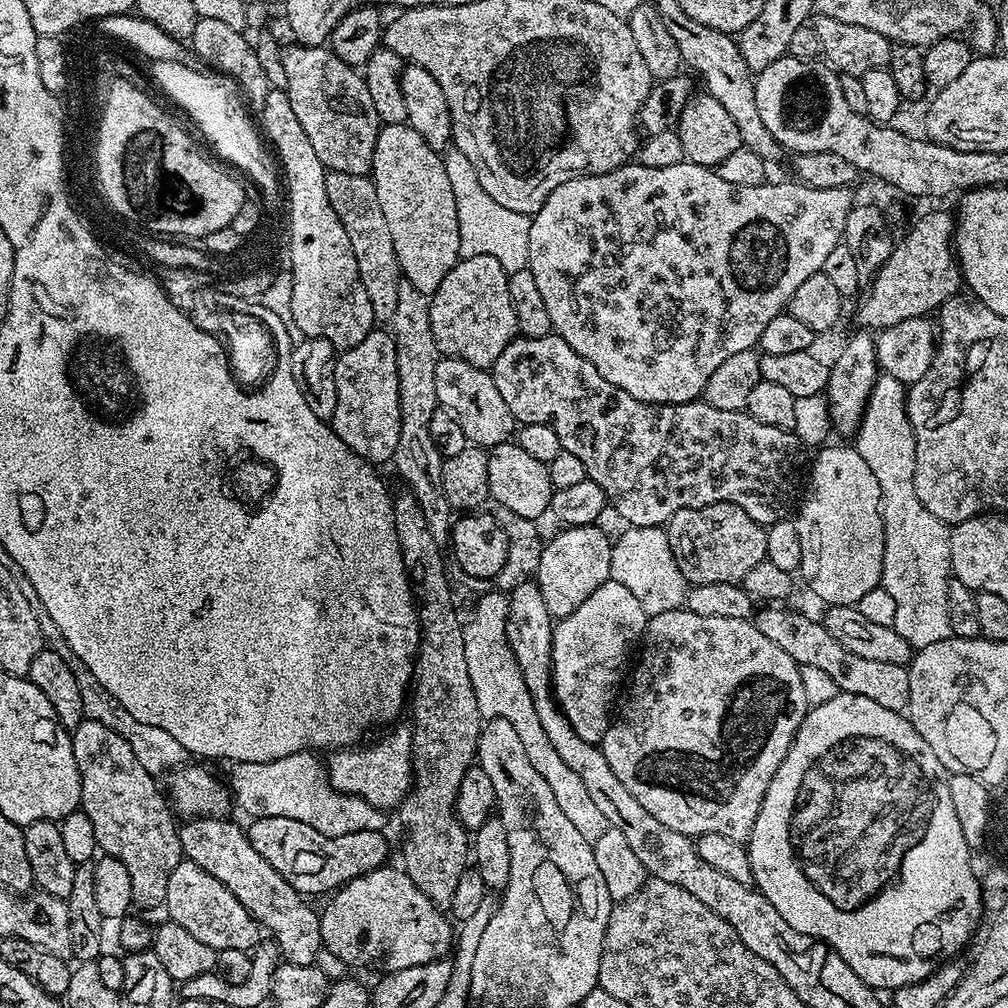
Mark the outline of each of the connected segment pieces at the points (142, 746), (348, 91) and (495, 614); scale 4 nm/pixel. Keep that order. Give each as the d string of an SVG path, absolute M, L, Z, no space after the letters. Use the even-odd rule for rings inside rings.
M69 651L63 657L70 666L70 670L74 670L74 678L78 678L78 690L82 690L82 710L85 717L94 722L102 722L102 726L110 726L110 730L122 734L122 738L126 738L126 742L130 742L130 750L134 750L135 758L148 773L160 776L164 770L168 772L183 767L189 761L190 754L185 747L176 738L171 737L166 730L159 729L158 726L146 726L144 722L138 722L138 718L134 718L134 714L126 714L126 710L122 710L122 706L118 702L118 698L111 696L94 678L94 674L90 674L90 670L86 670L86 666L82 666L82 658L78 658Z
M297 43L291 47L282 51L286 91L294 115L298 117L298 122L302 122L302 130L306 130L310 146L314 146L314 154L318 154L327 171L369 175L382 125L378 110L374 110L370 90L366 90L363 75L342 62L331 47Z
M493 591L486 593L477 602L472 617L469 620L467 617L466 623L463 625L464 641L466 642L466 670L470 674L470 682L474 686L474 698L478 698L480 715L484 718L501 716L506 718L506 722L510 722L510 726L514 726L514 731L517 732L522 746L526 746L526 755L529 756L530 763L534 765L534 770L538 770L538 774L542 774L542 778L546 778L546 783L550 785L550 790L553 792L555 800L558 801L562 814L566 814L566 819L576 827L582 838L594 842L598 838L602 838L602 834L606 834L609 827L608 820L602 815L602 810L598 810L598 805L590 799L586 786L582 786L582 778L578 778L578 774L574 774L574 770L570 770L570 766L566 766L566 762L562 762L562 758L558 758L558 750L554 750L554 746L550 746L550 738L546 738L546 730L542 730L542 722L538 722L538 710L534 710L530 690L526 690L526 682L522 682L522 670L518 670L514 650L510 648L510 642L506 636L508 596L503 591Z

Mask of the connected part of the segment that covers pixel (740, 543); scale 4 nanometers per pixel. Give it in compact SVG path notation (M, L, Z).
M714 502L701 508L683 508L666 525L670 550L689 585L710 582L740 584L758 562L766 559L766 528L754 522L742 506Z

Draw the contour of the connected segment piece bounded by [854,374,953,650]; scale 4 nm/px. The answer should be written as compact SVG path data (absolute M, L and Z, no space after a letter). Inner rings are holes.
M883 374L877 376L874 390L870 394L867 406L864 408L864 417L860 423L860 428L854 437L854 447L858 454L862 454L862 462L866 462L866 466L870 466L870 474L874 474L874 478L878 478L878 486L880 487L880 513L884 519L884 569L880 579L883 588L890 590L891 596L894 597L894 606L898 606L898 610L894 614L892 627L896 629L898 634L902 634L902 638L906 638L906 642L910 642L910 646L914 650L925 648L934 642L942 642L942 638L952 635L950 630L950 610L948 609L948 585L953 579L952 534L949 525L944 524L938 518L934 518L934 514L930 514L930 510L926 510L926 506L922 506L922 502L918 502L918 490L914 490L914 466L916 465L914 430L910 426L910 418L908 417L908 393L906 386L902 382L898 382L898 378Z

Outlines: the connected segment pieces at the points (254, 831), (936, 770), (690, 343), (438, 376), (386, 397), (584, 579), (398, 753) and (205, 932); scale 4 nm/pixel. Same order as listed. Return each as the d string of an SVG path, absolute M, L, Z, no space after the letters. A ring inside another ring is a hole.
M257 816L247 825L248 840L274 866L276 876L305 897L331 894L343 888L354 878L375 868L383 868L389 863L388 840L383 831L358 830L354 834L327 836L318 834L314 826L298 822L295 818L277 816Z
M840 692L830 698L830 702L822 702L822 706L809 707L782 766L778 766L778 774L774 774L766 790L762 810L758 810L754 830L746 841L755 887L760 889L770 906L774 906L774 910L778 910L778 914L782 914L782 918L794 926L794 930L822 940L833 948L850 966L850 970L854 970L854 974L858 974L858 978L862 978L862 982L871 988L895 990L922 982L922 978L936 971L949 958L959 957L956 955L971 942L980 924L980 915L985 915L981 881L978 872L976 874L972 869L973 853L968 847L968 839L962 834L958 814L950 799L949 775L948 769L938 762L938 754L926 746L926 738L914 730L907 715L886 710L886 706L878 706L878 702L870 698Z
M629 162L622 165L621 168L616 168L614 171L607 172L606 174L575 176L573 180L562 182L562 186L558 186L548 195L546 202L542 206L542 210L538 210L536 215L531 217L530 250L528 251L527 266L534 274L534 283L537 284L538 290L542 294L542 299L546 302L546 311L550 314L553 333L561 336L575 352L582 354L582 358L586 358L586 362L590 362L590 366L594 366L594 370L598 370L598 374L602 374L602 378L606 378L606 382L614 382L614 386L618 386L618 390L626 390L626 394L630 394L642 402L646 402L647 404L693 403L703 393L706 382L710 382L710 374L714 374L714 370L718 370L718 366L722 366L722 362L726 362L726 358L730 358L730 354L739 354L741 350L753 350L759 345L762 338L762 330L766 330L766 325L770 323L770 318L774 318L778 313L787 309L790 294L794 294L794 290L798 290L798 285L806 282L806 278L810 278L810 274L823 269L830 250L834 250L834 246L841 244L844 239L843 228L846 226L847 215L850 214L854 205L854 199L851 196L853 193L846 188L818 190L799 182L791 183L771 184L771 182L765 182L758 186L733 186L731 182L725 182L724 179L718 178L715 170L691 162L685 162L678 166L662 166L661 168L642 166L639 162Z
M444 356L437 359L434 366L434 390L437 405L445 408L454 422L462 426L462 434L466 434L469 445L491 450L513 439L518 422L514 414L510 414L510 406L506 406L498 386L494 386L491 371L470 366L470 362L462 362L453 356Z
M373 330L358 342L358 346L345 348L337 355L334 370L334 414L330 421L332 429L358 454L373 466L381 466L395 457L398 450L398 434L400 433L400 395L398 394L398 362L396 361L396 339L391 331Z
M596 524L565 527L541 550L541 560L534 573L536 585L542 590L546 610L553 618L569 616L609 580L613 541Z
M393 727L389 736L384 736L377 742L373 748L360 748L361 746L345 746L339 750L333 751L329 760L326 760L326 771L328 780L337 790L345 792L351 796L360 796L370 806L381 810L399 809L400 804L408 795L408 790L412 786L412 729Z
M181 859L178 866L170 874L170 882L166 882L166 898L163 907L168 908L167 919L173 924L183 926L184 929L190 930L194 938L206 942L206 946L216 949L217 952L222 950L242 950L251 953L256 945L261 943L262 929L257 924L256 919L214 878L214 874L206 874L202 866L194 862Z

